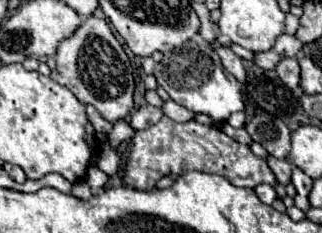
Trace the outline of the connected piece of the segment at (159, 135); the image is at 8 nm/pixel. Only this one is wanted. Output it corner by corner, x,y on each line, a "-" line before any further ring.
161,117
155,125
137,131
131,139
131,151
123,165
123,181
139,191
153,191
155,183
163,175
183,175
187,171
215,173
225,177
237,187
255,187
259,183
275,185
277,179
269,173
269,167
263,159
255,157
249,145
241,145
229,135
225,135
215,125
201,125
197,121
177,123
169,117

